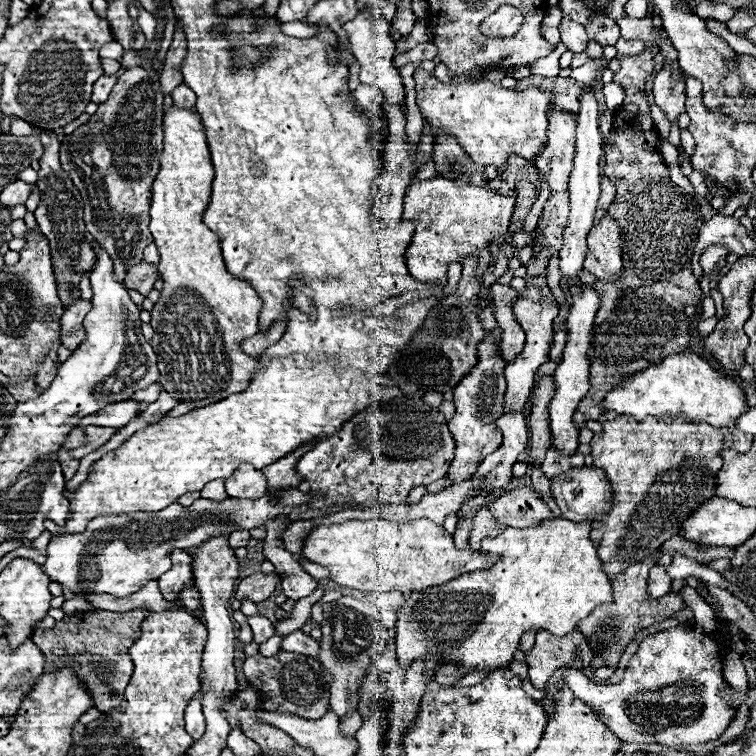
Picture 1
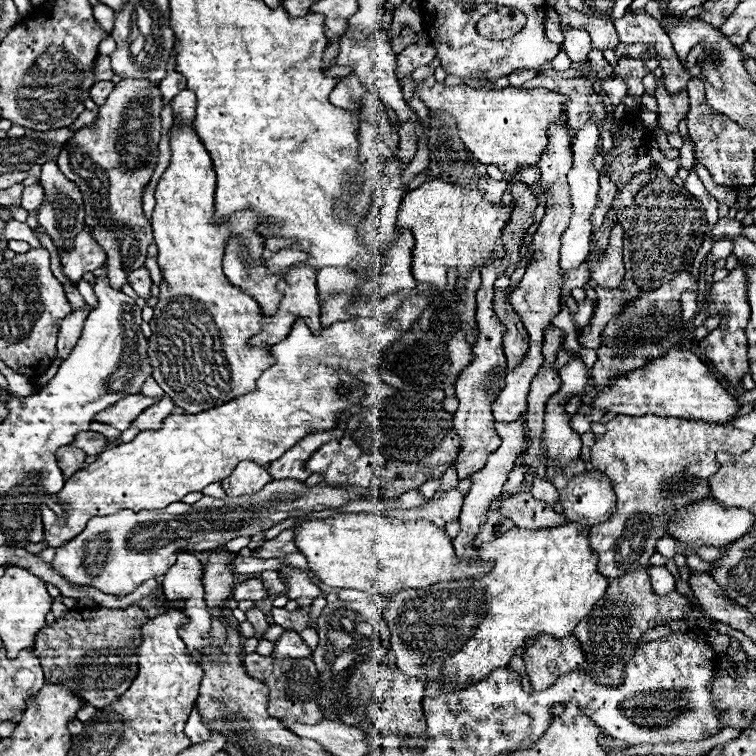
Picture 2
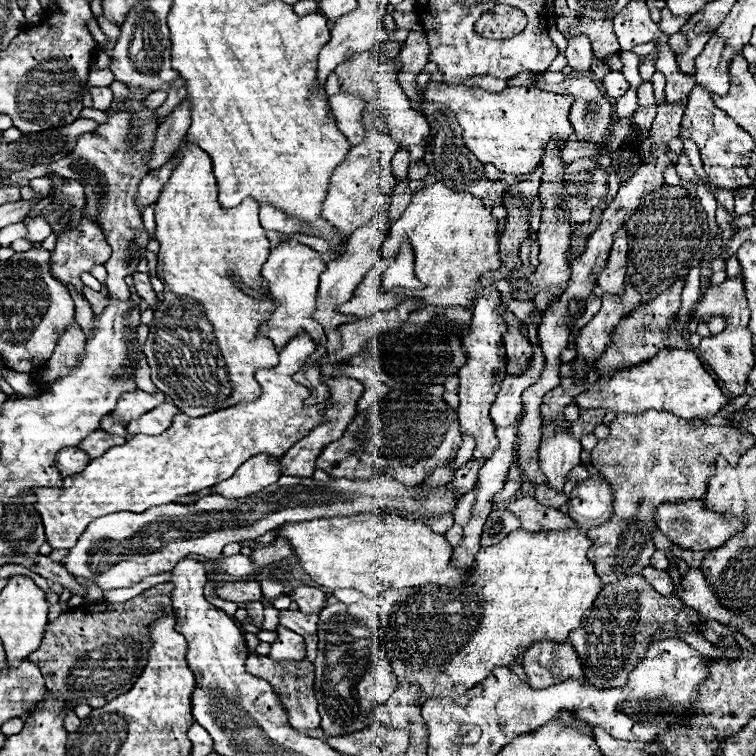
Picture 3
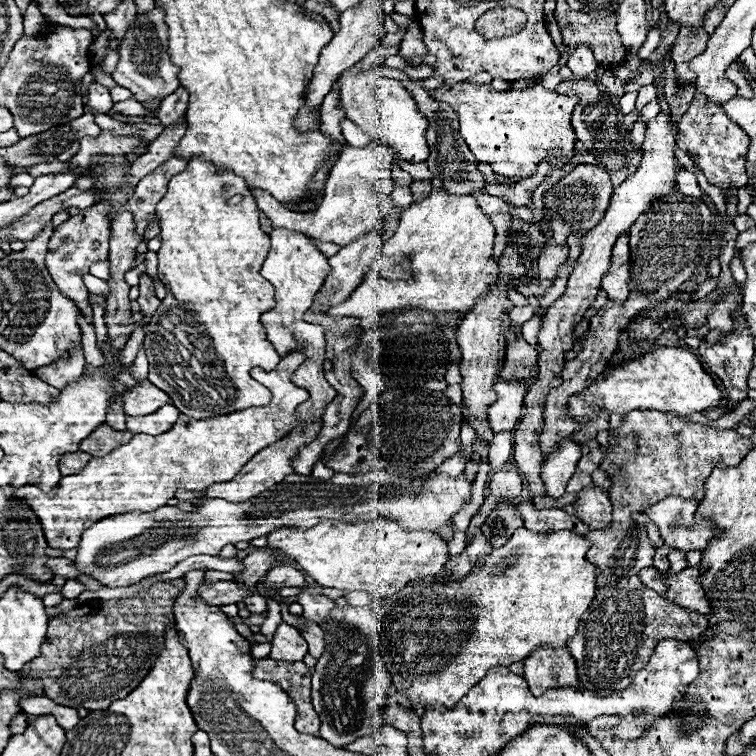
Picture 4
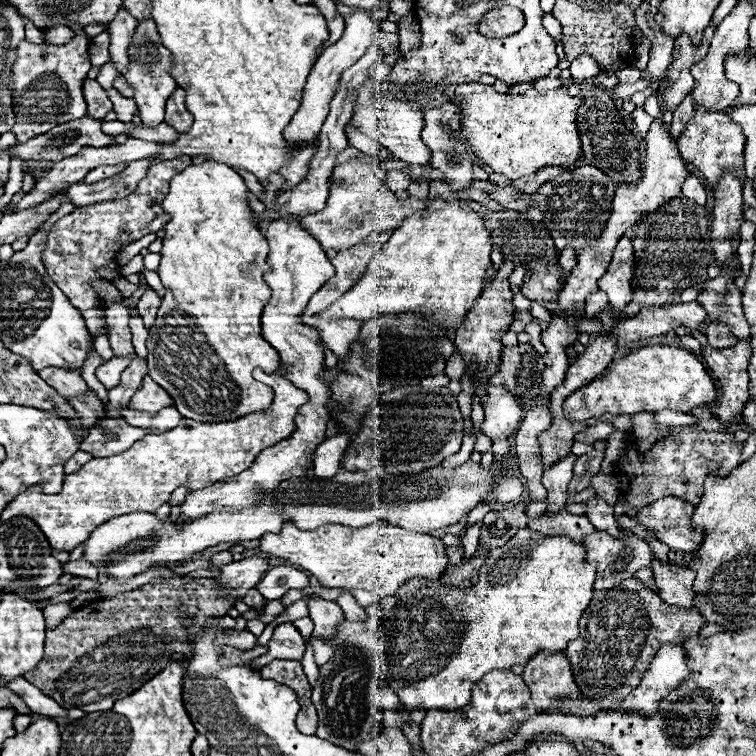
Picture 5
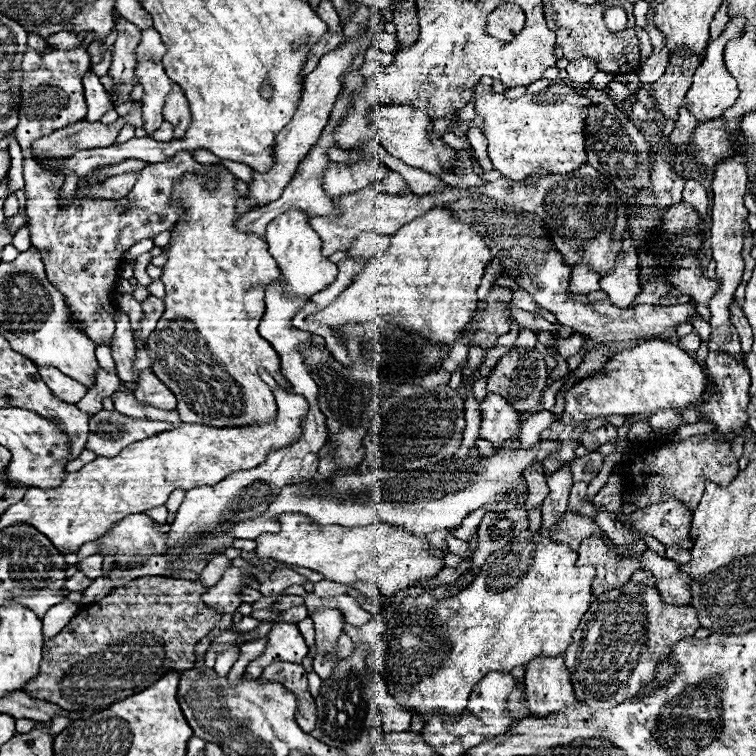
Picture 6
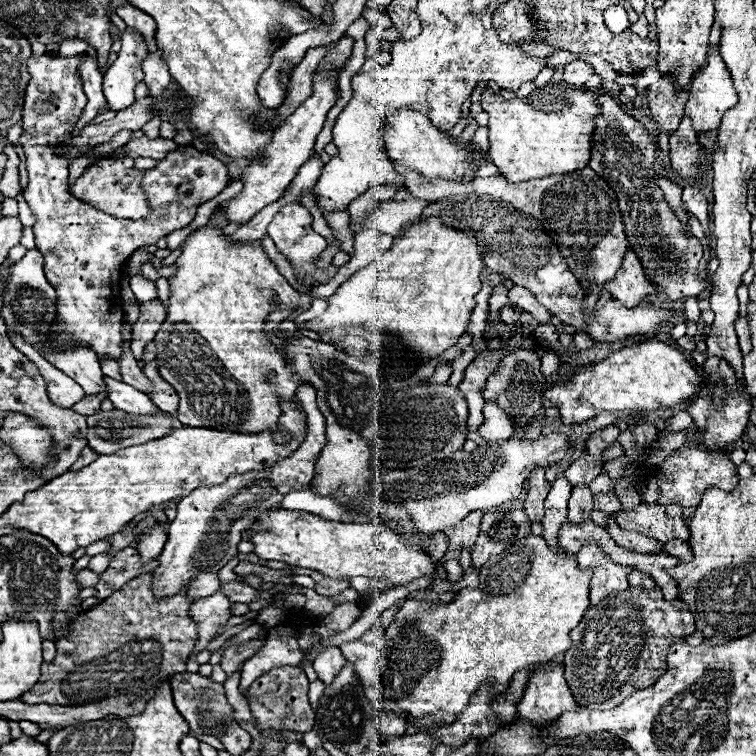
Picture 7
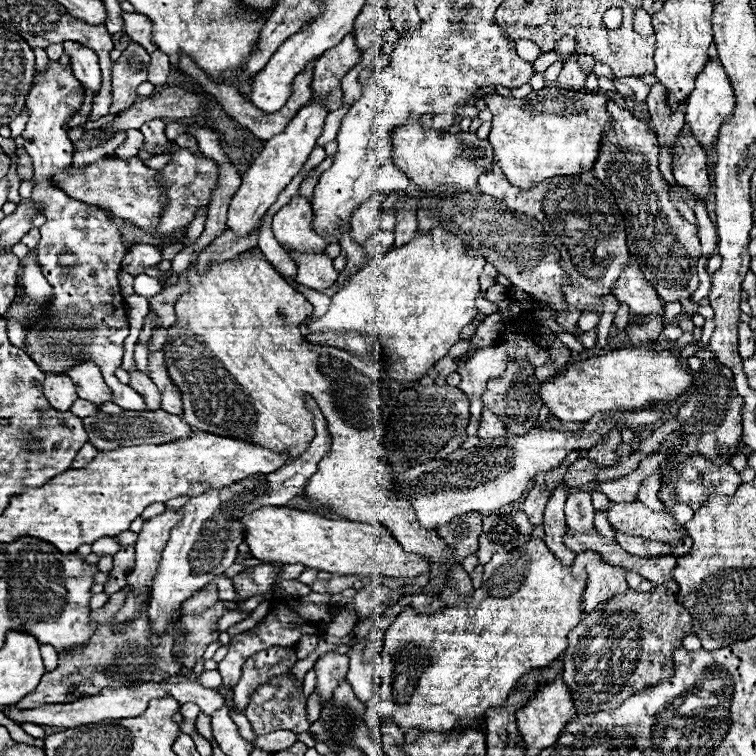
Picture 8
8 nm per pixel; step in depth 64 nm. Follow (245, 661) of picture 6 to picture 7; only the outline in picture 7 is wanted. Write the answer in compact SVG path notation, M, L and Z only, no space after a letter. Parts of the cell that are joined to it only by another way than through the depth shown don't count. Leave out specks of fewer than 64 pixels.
M236 672L228 682L224 682L226 698L228 698L228 704L232 706L232 716L234 716L234 720L236 720L236 722L250 722L250 720L252 720L250 708L248 708L246 698L242 698L240 692L238 692L238 680L240 680L240 672Z

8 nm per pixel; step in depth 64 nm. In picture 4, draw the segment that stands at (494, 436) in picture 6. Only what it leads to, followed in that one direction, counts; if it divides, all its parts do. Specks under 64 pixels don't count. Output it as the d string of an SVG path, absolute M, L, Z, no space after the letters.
M496 382L492 388L498 400L488 406L488 426L494 434L510 432L518 424L522 416L522 402L528 390L526 384L512 384L512 382Z

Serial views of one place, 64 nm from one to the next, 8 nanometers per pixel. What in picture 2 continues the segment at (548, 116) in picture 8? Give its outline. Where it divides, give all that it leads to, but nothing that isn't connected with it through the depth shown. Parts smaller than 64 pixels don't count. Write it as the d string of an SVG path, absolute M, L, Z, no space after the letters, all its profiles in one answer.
M434 76L418 84L418 96L430 112L450 112L458 122L458 132L464 146L482 164L494 164L502 172L516 174L538 162L548 144L548 128L552 124L566 124L566 98L544 88L502 88L478 90L464 84L444 86Z

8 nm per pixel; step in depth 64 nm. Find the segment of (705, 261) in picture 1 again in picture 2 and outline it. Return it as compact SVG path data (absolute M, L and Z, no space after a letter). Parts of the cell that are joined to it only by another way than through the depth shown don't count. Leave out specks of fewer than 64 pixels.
M718 240L710 252L712 256L712 262L716 262L718 258L728 258L732 256L732 250L734 250L734 242L732 240Z

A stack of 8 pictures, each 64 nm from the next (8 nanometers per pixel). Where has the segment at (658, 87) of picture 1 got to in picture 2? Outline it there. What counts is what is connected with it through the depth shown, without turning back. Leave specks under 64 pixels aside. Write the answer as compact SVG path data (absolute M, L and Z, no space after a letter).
M662 84L656 90L656 100L658 100L658 130L662 130L666 136L678 132L678 124L688 112L688 94L682 90L670 96Z

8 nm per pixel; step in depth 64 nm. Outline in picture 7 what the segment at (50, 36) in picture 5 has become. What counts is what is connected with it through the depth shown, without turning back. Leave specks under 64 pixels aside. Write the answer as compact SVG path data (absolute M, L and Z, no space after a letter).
M62 40L59 45L59 54L63 57L69 57L86 52L90 45L83 40Z

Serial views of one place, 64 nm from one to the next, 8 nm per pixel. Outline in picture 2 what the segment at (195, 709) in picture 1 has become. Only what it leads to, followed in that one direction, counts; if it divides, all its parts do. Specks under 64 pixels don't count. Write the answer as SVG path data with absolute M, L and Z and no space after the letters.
M190 712L190 718L186 722L186 728L184 728L184 734L192 740L192 744L204 744L206 740L210 740L210 730L202 724L202 720L198 718L198 712Z

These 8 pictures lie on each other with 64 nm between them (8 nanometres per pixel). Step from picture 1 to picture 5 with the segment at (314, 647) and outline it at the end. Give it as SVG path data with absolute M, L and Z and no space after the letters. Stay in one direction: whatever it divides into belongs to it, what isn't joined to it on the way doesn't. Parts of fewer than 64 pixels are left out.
M292 622L278 624L274 628L272 640L268 642L268 652L264 656L258 656L250 662L250 668L254 672L260 672L270 660L302 660L306 650L306 642L300 636L300 632L294 628Z

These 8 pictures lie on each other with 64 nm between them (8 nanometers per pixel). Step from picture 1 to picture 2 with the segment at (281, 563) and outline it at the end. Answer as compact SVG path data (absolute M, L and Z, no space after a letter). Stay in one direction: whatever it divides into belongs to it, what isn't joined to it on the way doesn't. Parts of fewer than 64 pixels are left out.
M282 568L282 574L286 574L286 596L290 600L296 600L298 606L312 606L314 600L320 596L320 588L310 582L308 574L294 570L294 568Z

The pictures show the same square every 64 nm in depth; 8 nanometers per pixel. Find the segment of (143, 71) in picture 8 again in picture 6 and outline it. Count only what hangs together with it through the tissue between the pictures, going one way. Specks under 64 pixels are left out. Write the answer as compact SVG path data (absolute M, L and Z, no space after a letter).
M118 18L116 30L118 30L118 38L114 42L112 66L108 74L112 78L114 94L118 102L132 102L130 92L138 84L134 68L136 68L136 48L140 44L140 28L126 22L124 18Z

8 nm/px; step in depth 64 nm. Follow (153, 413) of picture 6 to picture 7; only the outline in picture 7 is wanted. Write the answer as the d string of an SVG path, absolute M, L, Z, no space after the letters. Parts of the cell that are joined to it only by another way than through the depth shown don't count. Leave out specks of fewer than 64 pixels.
M106 378L106 384L108 384L108 398L114 402L114 406L122 412L138 412L138 414L150 414L150 412L160 412L154 402L138 392L136 388L130 388L128 384L124 382L118 382L114 378Z

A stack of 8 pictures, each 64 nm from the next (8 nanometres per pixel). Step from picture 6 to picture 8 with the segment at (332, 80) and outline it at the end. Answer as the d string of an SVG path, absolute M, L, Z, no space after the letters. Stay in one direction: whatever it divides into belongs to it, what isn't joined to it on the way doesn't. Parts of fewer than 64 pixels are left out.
M312 102L310 106L300 108L300 112L294 116L294 120L288 124L284 134L272 136L256 162L250 166L250 170L242 176L242 186L234 194L230 208L228 208L228 228L234 230L238 236L250 236L258 230L266 210L276 202L278 194L292 182L292 178L304 168L312 148L316 146L316 140L322 132L326 108L322 102Z

